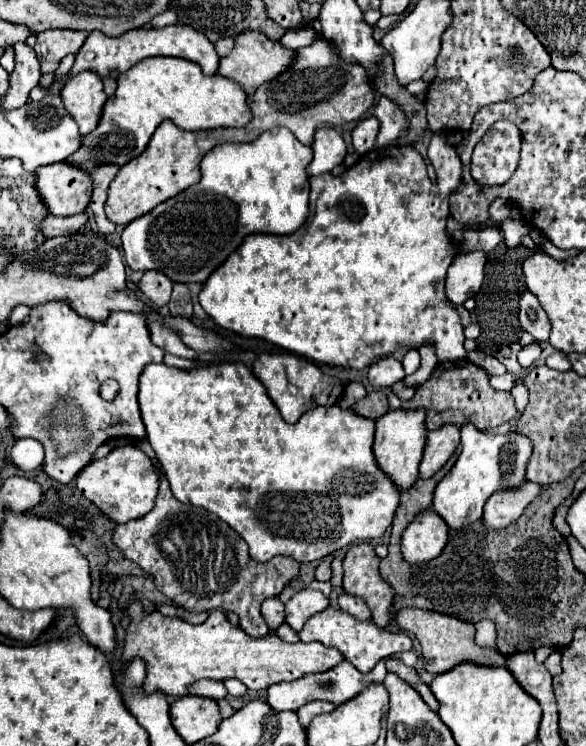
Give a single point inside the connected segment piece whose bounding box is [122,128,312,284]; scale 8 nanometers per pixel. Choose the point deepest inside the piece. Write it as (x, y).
(261, 186)

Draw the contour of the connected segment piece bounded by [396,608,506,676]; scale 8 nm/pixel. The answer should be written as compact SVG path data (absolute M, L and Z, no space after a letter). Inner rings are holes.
M402 608L396 612L396 624L414 634L422 646L422 658L424 658L424 668L430 674L440 674L446 672L448 668L460 664L460 660L476 662L476 664L488 664L488 666L504 666L506 656L500 654L496 648L480 648L474 640L474 624L462 622L454 616L448 614L438 614L430 610L418 610L418 608Z

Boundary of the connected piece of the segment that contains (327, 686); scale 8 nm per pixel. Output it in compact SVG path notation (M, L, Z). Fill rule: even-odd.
M342 660L340 664L336 664L334 668L330 668L326 672L308 674L308 676L302 676L298 680L292 680L292 682L272 684L268 688L268 704L274 710L298 710L300 706L314 702L314 700L326 700L326 702L332 702L334 706L340 706L340 704L352 700L354 696L358 696L368 684L380 684L384 680L384 676L386 676L384 662L380 662L372 672L362 674L352 664L348 664L348 660Z

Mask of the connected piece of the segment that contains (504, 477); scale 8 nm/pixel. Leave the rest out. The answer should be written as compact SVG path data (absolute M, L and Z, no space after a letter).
M474 424L462 426L462 454L452 470L440 480L434 492L434 510L450 528L462 528L482 518L486 500L500 490L520 488L526 482L526 466L532 456L532 440L520 432L490 434L478 430Z

